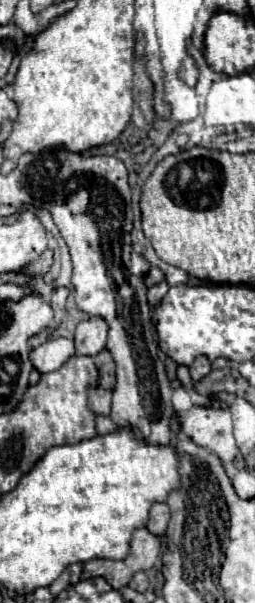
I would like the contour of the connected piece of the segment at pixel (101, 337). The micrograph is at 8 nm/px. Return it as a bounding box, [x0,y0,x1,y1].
[76,317,108,355]

